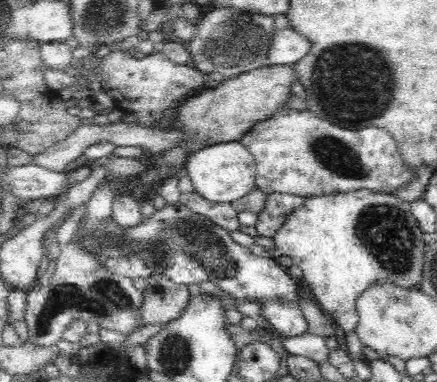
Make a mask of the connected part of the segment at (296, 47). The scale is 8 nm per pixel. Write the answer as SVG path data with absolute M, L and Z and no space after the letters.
M275 28L267 54L270 65L294 65L310 50L306 37L292 28Z

